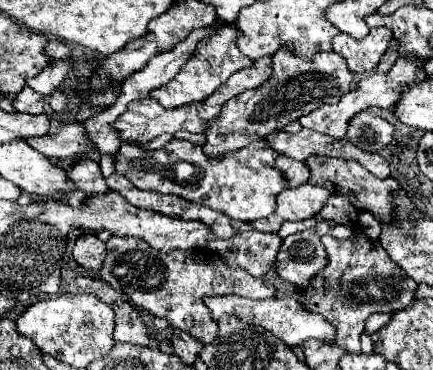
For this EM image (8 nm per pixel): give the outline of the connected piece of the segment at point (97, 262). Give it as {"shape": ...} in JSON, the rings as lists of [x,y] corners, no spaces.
{"shape":[[[82,234],[74,246],[74,260],[90,270],[100,270],[106,258],[106,244],[94,234]]]}

